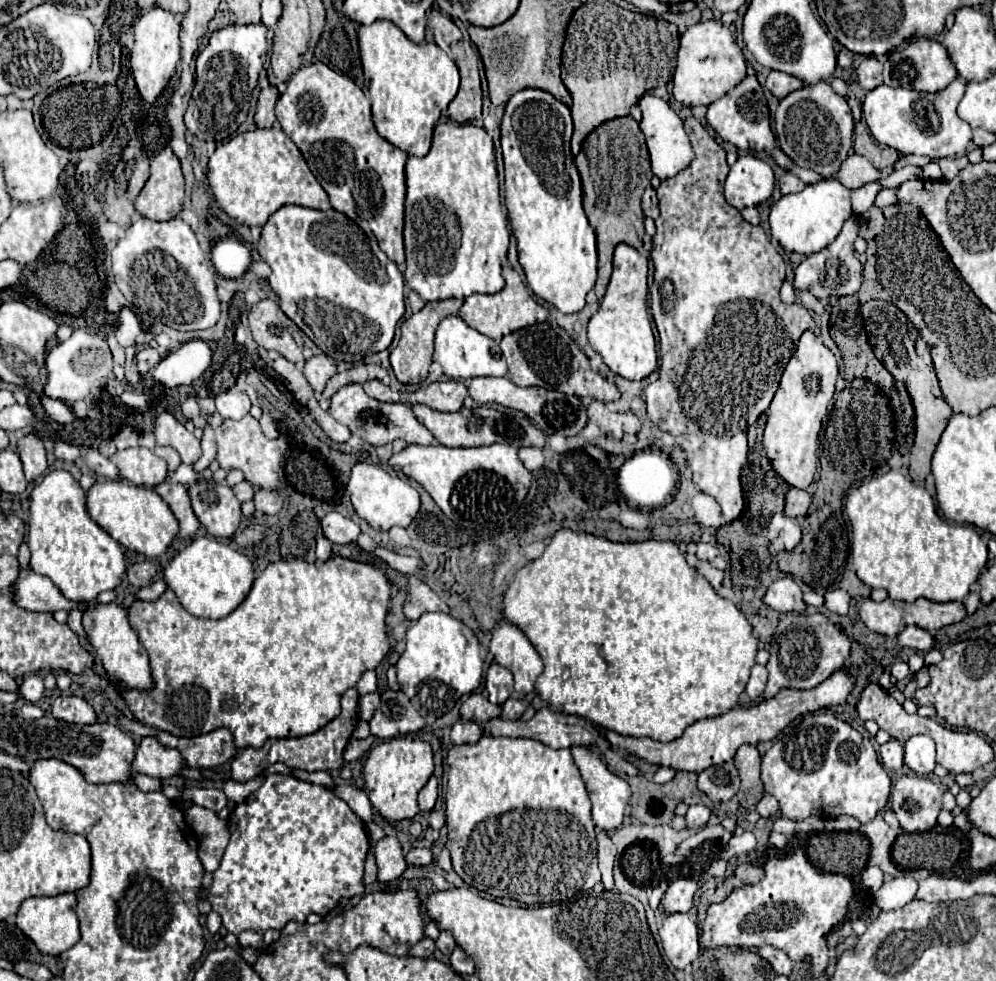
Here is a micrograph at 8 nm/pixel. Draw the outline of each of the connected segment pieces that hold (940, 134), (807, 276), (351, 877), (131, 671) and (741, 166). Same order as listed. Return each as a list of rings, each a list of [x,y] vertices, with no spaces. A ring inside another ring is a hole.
[[[960,78],[952,80],[942,92],[936,94],[878,86],[866,94],[862,104],[862,114],[872,136],[880,144],[898,150],[902,156],[908,154],[928,156],[928,158],[964,156],[972,140],[972,128],[956,114],[964,90],[966,82]]]
[[[840,232],[838,240],[834,240],[834,244],[804,258],[794,272],[794,288],[808,290],[816,298],[856,294],[856,290],[860,290],[860,282],[862,282],[862,264],[858,262],[858,258],[854,254],[854,248],[852,248],[854,240],[850,236],[856,238],[852,232]],[[844,238],[848,238],[848,240],[844,240]]]
[[[270,774],[266,778],[266,782],[254,794],[250,794],[238,808],[234,808],[232,816],[228,818],[228,826],[230,826],[230,832],[232,832],[230,844],[224,850],[224,856],[222,856],[222,862],[220,862],[218,870],[212,874],[212,884],[210,884],[210,888],[206,888],[206,900],[212,904],[212,910],[220,914],[224,928],[228,932],[236,934],[236,936],[240,932],[244,932],[244,930],[254,930],[254,932],[260,932],[260,934],[270,930],[270,928],[282,930],[284,924],[290,922],[290,920],[306,922],[308,914],[326,916],[338,904],[340,898],[354,898],[354,896],[360,896],[360,894],[366,892],[366,884],[362,882],[362,878],[364,878],[364,860],[366,860],[368,846],[370,846],[368,836],[366,836],[366,828],[364,828],[364,822],[360,820],[360,816],[356,816],[350,810],[350,806],[342,798],[338,798],[334,794],[332,788],[298,780],[292,774]]]
[[[118,602],[96,604],[94,608],[84,610],[82,626],[84,626],[84,632],[86,632],[92,648],[96,650],[98,658],[102,660],[102,666],[110,680],[120,682],[124,688],[138,688],[138,690],[152,688],[148,654],[146,654],[144,646],[140,646],[136,632],[128,624],[128,608],[124,608]]]
[[[740,156],[726,178],[726,202],[742,210],[766,202],[774,190],[774,172],[770,164],[756,156]]]

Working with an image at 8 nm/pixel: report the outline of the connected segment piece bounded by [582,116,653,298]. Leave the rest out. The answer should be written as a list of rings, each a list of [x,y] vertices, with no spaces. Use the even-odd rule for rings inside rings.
[[[630,116],[602,122],[582,142],[582,150],[584,150],[584,156],[586,154],[586,160],[588,158],[588,174],[592,174],[592,180],[596,184],[593,187],[592,183],[592,190],[596,188],[596,194],[598,194],[597,200],[594,191],[594,210],[592,210],[590,222],[596,233],[598,253],[598,277],[594,292],[598,298],[602,298],[606,292],[606,286],[610,282],[616,244],[626,242],[628,246],[642,248],[644,214],[642,214],[642,206],[640,206],[640,198],[646,187],[650,185],[653,173],[644,134],[640,132],[638,122]],[[634,212],[636,212],[636,216],[634,216]],[[618,214],[622,214],[622,216],[618,216]],[[612,218],[614,218],[614,222],[612,222]]]

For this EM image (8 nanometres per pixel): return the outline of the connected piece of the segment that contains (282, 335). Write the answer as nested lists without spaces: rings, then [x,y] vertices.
[[[260,300],[250,308],[248,314],[250,330],[258,346],[266,350],[276,350],[290,362],[304,362],[302,348],[294,342],[292,334],[282,328],[278,320],[278,304],[274,300]]]

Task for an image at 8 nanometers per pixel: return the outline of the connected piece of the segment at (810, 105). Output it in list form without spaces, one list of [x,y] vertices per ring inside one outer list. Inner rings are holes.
[[[828,82],[804,86],[780,100],[774,116],[776,140],[780,148],[798,164],[822,176],[834,176],[852,146],[854,120],[844,96],[838,96]]]

